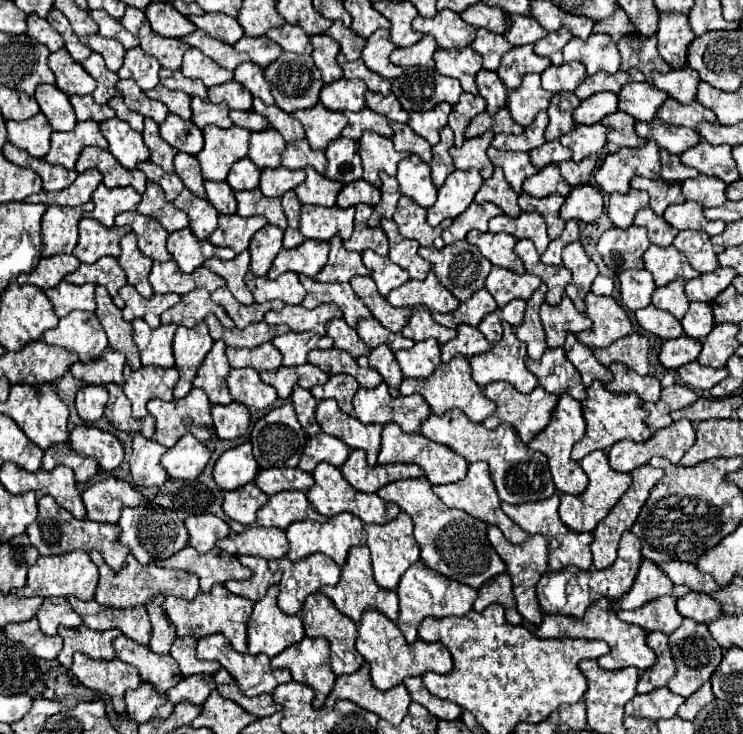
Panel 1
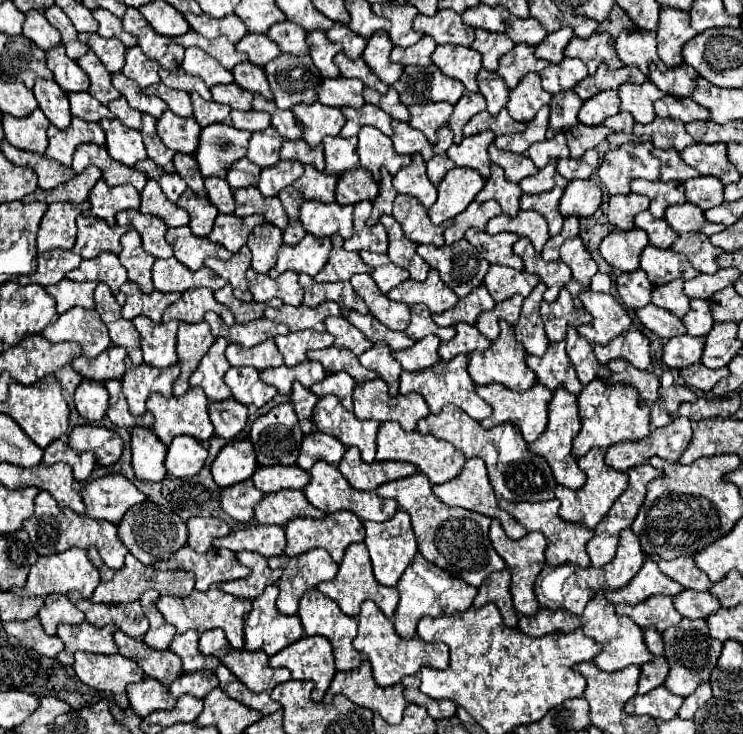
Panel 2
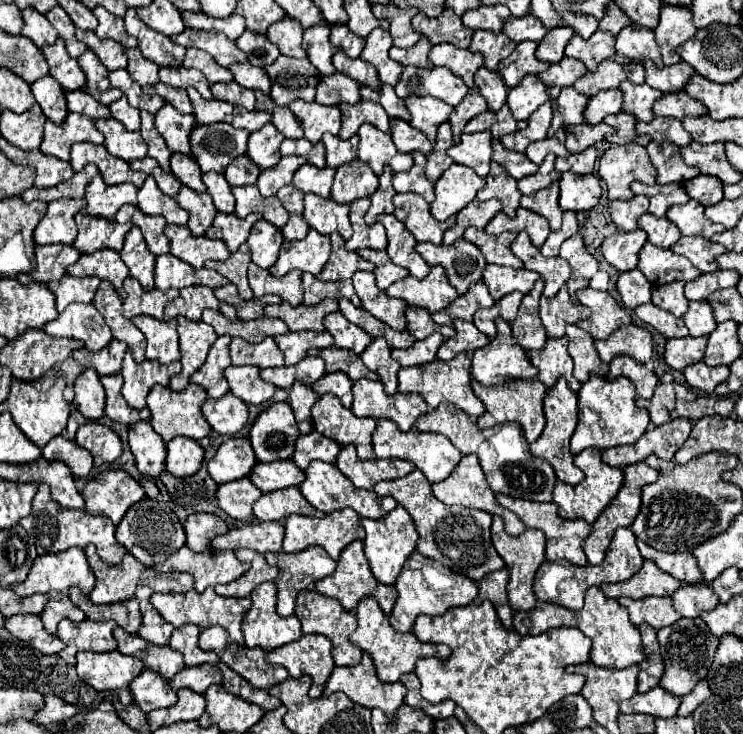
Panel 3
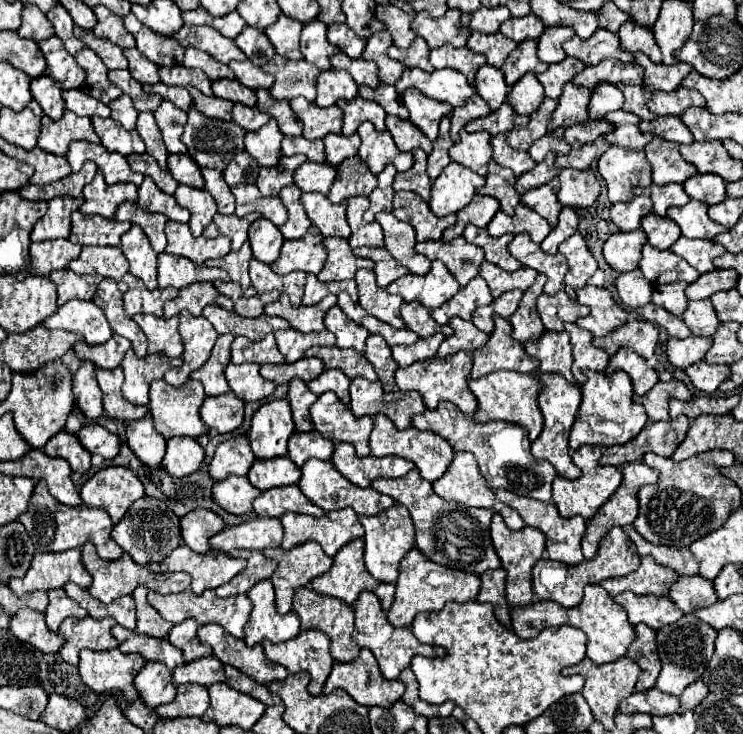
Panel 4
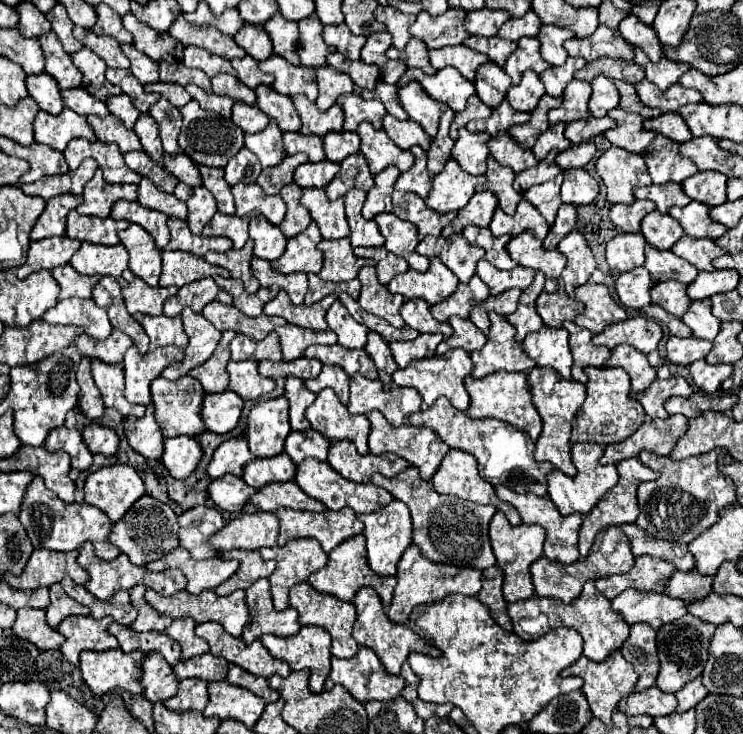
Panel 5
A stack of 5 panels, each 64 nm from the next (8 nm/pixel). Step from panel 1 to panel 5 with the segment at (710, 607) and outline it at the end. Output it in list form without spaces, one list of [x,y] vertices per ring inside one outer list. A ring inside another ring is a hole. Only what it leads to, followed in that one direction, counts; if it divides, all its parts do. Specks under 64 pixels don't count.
[[[696,570],[672,574],[672,580],[668,580],[666,586],[666,594],[682,600],[684,604],[704,600],[710,592],[712,592],[712,576],[702,576]]]

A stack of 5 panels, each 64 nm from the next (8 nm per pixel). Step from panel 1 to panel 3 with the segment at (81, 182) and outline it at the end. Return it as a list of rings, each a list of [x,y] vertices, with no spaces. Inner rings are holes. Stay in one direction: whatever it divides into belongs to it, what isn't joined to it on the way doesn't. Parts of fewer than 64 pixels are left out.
[[[88,164],[84,166],[82,172],[74,174],[70,180],[64,180],[60,182],[58,186],[54,188],[36,188],[32,186],[28,192],[22,194],[22,200],[24,202],[32,202],[32,200],[44,200],[44,202],[52,202],[52,200],[58,200],[58,198],[84,198],[84,192],[86,192],[86,186],[98,176],[98,168],[96,164]]]

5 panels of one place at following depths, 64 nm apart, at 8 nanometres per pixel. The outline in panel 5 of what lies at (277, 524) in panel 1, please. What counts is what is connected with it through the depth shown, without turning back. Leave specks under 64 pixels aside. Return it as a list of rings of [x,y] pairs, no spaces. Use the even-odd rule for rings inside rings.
[[[296,482],[290,484],[270,484],[268,488],[260,488],[252,500],[256,510],[262,512],[278,512],[280,508],[292,508],[302,512],[324,512],[324,504],[318,500],[312,500],[308,494],[304,494]]]

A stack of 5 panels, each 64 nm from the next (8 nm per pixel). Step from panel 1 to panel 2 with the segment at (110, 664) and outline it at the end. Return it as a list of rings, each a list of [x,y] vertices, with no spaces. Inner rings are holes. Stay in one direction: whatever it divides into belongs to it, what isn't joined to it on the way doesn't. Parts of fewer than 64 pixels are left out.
[[[76,652],[74,658],[74,672],[86,686],[102,692],[112,692],[116,704],[128,708],[126,686],[144,678],[144,672],[140,672],[134,660],[128,660],[120,654],[96,656],[86,652]]]

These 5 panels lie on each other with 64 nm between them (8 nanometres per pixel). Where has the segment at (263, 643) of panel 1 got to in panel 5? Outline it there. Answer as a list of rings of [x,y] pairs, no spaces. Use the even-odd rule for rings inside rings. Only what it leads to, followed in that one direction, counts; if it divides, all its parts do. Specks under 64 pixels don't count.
[[[268,578],[256,580],[246,590],[246,604],[250,608],[250,620],[244,626],[242,640],[248,644],[252,644],[264,634],[294,636],[300,630],[298,612],[294,608],[286,608],[284,612],[274,610]]]

